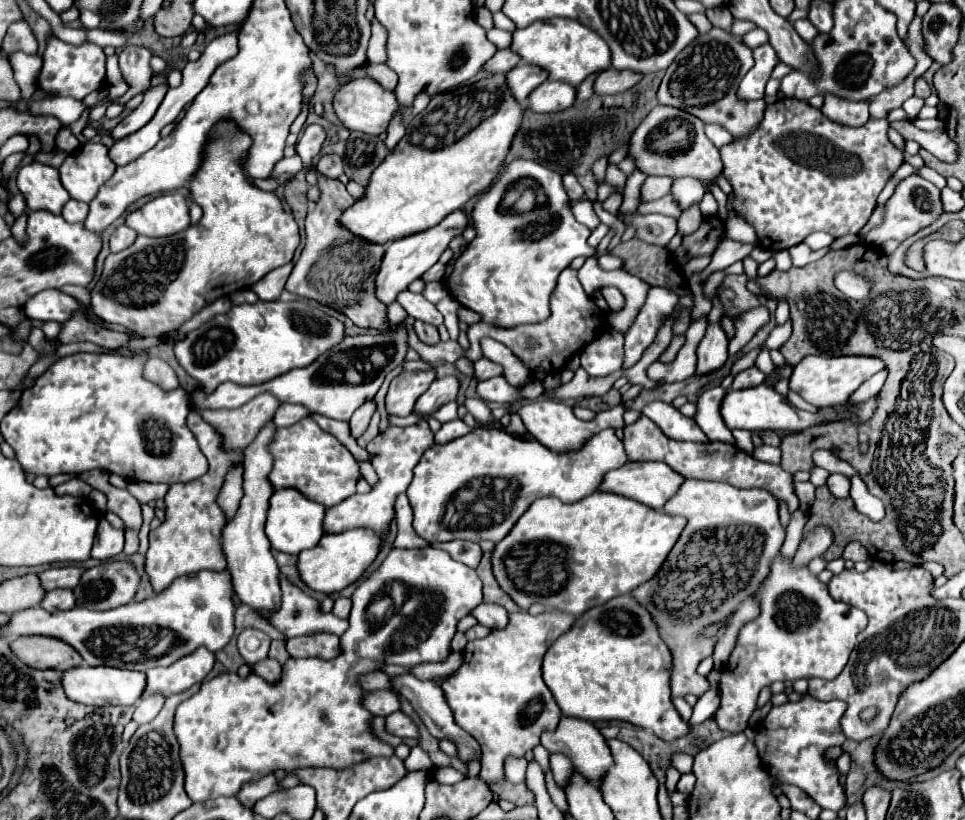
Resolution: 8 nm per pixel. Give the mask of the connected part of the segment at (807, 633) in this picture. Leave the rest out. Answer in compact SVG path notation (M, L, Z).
M780 556L774 558L772 562L772 572L766 578L766 582L762 584L762 588L756 592L756 596L760 598L760 610L762 614L744 624L740 634L738 634L738 644L730 656L728 668L724 668L722 672L722 680L720 680L720 706L714 712L714 722L730 732L730 734L738 734L744 732L744 728L748 726L748 720L752 716L752 712L756 710L756 698L758 692L764 686L770 686L776 680L782 682L792 682L796 678L824 678L824 680L834 680L842 668L848 662L848 656L852 652L852 648L856 646L856 636L858 632L862 632L868 624L866 614L850 604L844 602L836 602L830 594L826 584L822 584L816 576L812 576L806 568L800 570L792 570L790 568L790 560L784 560Z

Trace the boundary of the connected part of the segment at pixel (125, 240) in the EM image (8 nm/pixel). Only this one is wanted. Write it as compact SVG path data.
M122 224L110 236L110 252L122 252L124 248L132 246L134 240L136 240L136 232L132 228L128 228L128 226Z

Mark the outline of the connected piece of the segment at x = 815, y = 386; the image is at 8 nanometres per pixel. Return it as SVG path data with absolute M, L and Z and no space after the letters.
M808 356L794 366L790 376L790 390L798 392L806 402L822 408L844 404L848 396L870 376L880 372L884 362L870 356Z

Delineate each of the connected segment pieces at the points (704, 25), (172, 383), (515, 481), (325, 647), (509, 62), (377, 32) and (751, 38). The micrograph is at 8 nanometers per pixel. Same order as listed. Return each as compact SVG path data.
M690 14L688 18L690 18L690 22L698 28L698 32L700 32L700 34L704 34L704 32L710 32L710 30L712 30L712 24L710 24L710 20L706 18L706 14Z
M148 358L144 364L144 378L152 380L154 384L158 384L164 390L176 390L178 388L178 378L174 374L174 370L160 358Z
M612 428L596 432L578 450L578 462L572 460L574 454L570 452L552 452L540 442L512 440L504 430L476 430L448 444L434 444L414 468L414 478L406 490L414 512L414 530L426 542L456 538L500 542L534 500L556 496L562 502L576 502L596 492L608 470L628 462Z
M312 634L302 638L288 638L286 648L292 658L332 660L340 656L340 638L334 634Z
M506 48L506 50L498 50L498 52L484 64L482 70L490 72L490 74L494 74L494 72L504 72L504 74L506 74L506 72L512 70L518 62L520 62L520 56L516 56L512 50L508 52L508 48Z
M374 17L371 25L371 37L367 48L368 63L386 63L387 31Z
M756 28L754 32L748 32L748 34L742 38L742 42L744 42L746 46L750 46L750 48L758 48L758 46L762 46L762 44L768 44L768 34L766 34L764 30Z

